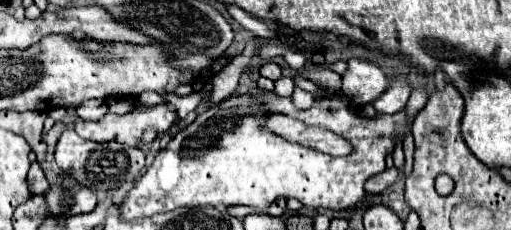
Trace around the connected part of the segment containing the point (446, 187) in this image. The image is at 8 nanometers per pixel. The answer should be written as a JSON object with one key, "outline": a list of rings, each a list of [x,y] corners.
{"outline":[[[441,173],[437,177],[437,181],[435,181],[435,189],[437,189],[437,193],[441,196],[451,195],[453,187],[455,187],[455,183],[453,183],[453,179],[447,174]]]}

